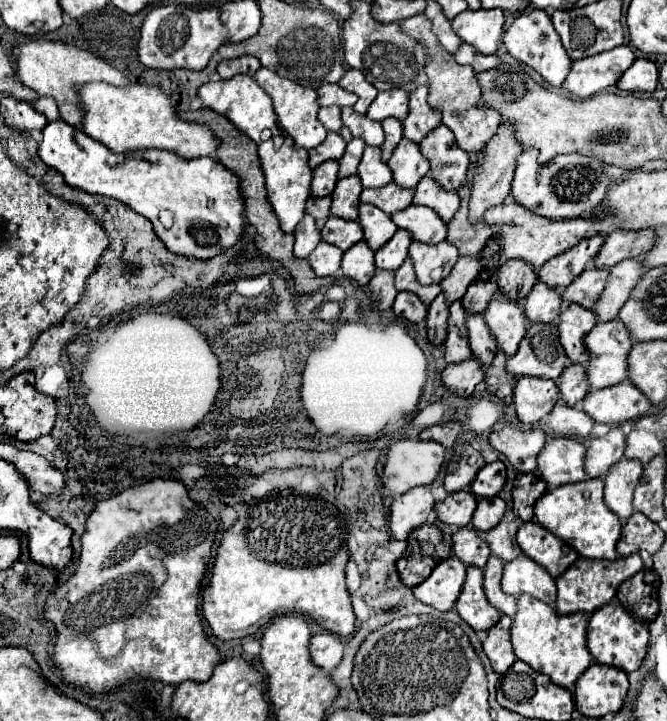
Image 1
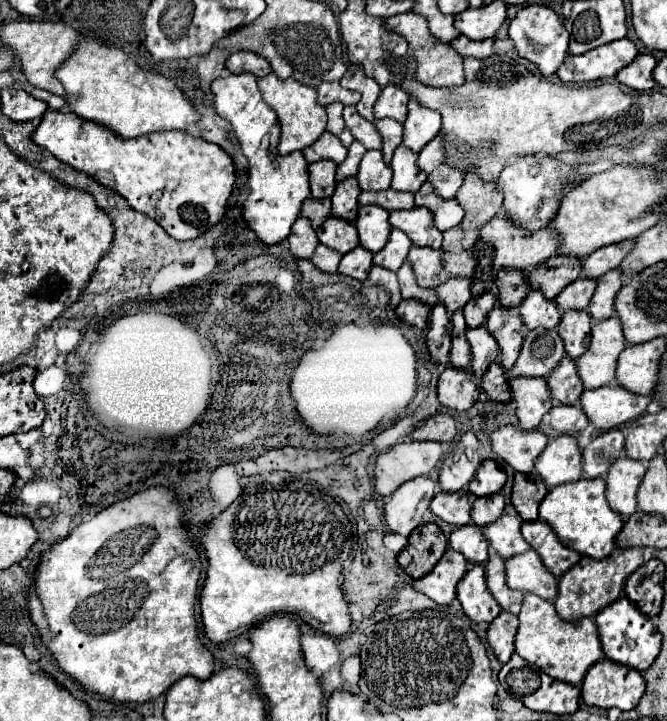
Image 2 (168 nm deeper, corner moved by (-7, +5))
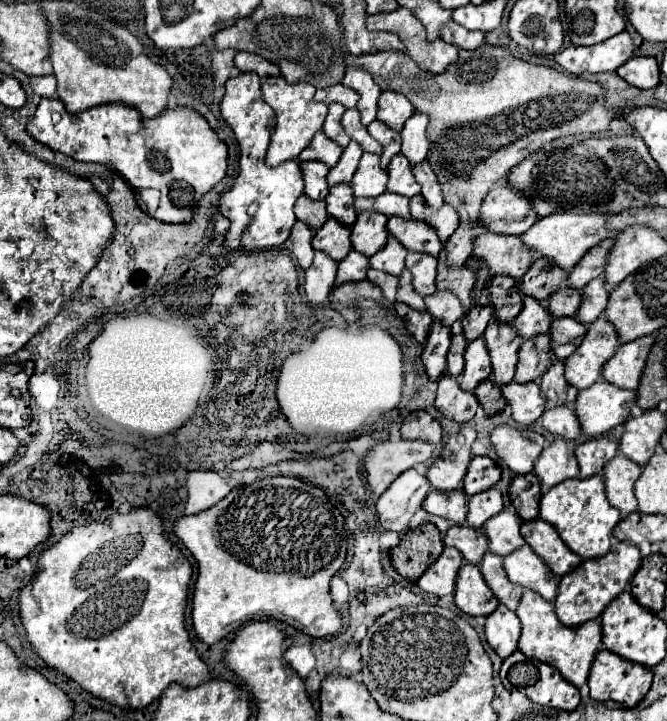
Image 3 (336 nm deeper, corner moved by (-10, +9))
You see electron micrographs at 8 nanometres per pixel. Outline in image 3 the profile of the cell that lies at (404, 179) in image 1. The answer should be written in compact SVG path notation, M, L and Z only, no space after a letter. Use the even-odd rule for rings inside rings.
M396 154L390 160L386 190L394 192L394 194L400 194L400 196L406 196L406 198L412 198L412 196L420 194L420 184L416 182L416 178L412 174L412 166L402 154Z

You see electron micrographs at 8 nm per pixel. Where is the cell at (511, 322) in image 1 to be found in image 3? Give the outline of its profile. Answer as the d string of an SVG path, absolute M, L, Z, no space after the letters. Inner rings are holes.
M490 320L484 332L484 340L492 358L492 378L498 386L504 386L514 378L522 338L518 338L512 324Z

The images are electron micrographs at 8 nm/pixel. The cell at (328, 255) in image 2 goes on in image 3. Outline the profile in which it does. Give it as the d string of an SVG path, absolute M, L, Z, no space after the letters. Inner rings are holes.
M316 252L304 282L304 292L312 304L322 304L328 298L336 280L336 268L338 268L338 262L334 262L324 252Z

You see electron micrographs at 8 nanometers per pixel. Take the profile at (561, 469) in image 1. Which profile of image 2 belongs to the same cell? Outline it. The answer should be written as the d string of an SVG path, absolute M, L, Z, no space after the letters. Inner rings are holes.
M569 434L553 438L535 460L535 470L545 480L547 488L581 480L583 458L577 438Z

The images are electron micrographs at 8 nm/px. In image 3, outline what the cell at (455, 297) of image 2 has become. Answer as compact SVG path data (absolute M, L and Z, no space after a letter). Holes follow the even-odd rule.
M434 292L432 296L424 298L426 310L436 322L442 322L444 326L452 326L458 318L462 318L464 308L460 300L452 292Z

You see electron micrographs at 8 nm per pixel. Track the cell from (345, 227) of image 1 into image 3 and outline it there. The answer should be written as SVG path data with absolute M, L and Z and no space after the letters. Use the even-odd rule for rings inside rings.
M328 218L326 224L314 234L312 248L314 250L322 250L332 260L340 262L352 250L352 244L350 244L350 228L344 226L344 224L340 224L334 218Z

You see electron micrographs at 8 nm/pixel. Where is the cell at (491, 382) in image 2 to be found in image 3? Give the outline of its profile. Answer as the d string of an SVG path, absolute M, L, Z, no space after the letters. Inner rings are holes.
M484 380L482 384L478 384L474 394L476 394L480 406L484 408L484 412L488 416L500 414L504 410L504 406L506 406L506 400L500 394L500 388L494 382L490 382L490 380Z

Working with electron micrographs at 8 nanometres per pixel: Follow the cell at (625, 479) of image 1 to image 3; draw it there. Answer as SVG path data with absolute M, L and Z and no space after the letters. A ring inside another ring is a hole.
M618 454L614 460L610 460L604 470L604 490L608 502L618 508L622 514L636 512L636 496L634 496L634 482L642 474L642 466L628 460L626 456Z

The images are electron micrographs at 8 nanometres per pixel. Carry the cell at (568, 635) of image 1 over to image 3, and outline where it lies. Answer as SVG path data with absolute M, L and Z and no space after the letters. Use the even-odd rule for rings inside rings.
M524 590L520 606L516 608L516 614L522 622L522 636L518 642L518 650L530 658L550 664L576 688L586 684L592 660L598 652L598 634L600 634L600 648L602 648L602 626L598 624L598 620L590 620L582 626L564 626L558 620L554 606L546 602L538 592L532 592L532 590Z

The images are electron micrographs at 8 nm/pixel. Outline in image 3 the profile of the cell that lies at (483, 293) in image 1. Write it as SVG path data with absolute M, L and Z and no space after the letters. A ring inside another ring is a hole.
M476 306L472 308L464 318L462 318L462 328L464 328L464 338L466 342L472 342L480 338L486 330L486 324L492 318L492 310L488 306Z

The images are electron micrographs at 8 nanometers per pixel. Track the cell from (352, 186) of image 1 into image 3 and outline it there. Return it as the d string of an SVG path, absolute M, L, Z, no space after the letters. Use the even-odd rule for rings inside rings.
M350 184L332 186L326 196L326 208L328 214L336 218L340 224L352 226L356 220L356 212L354 212L354 196Z

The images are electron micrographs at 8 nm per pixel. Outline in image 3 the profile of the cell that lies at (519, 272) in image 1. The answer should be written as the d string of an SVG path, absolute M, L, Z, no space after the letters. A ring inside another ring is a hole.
M494 276L490 282L490 298L494 316L498 322L512 322L522 310L522 294L516 286L516 280L508 276Z

